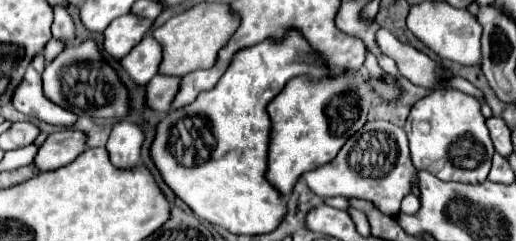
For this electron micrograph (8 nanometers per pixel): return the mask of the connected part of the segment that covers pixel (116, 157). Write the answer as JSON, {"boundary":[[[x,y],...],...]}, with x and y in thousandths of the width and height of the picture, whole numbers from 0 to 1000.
{"boundary":[[[244,494],[221,510],[205,602],[213,668],[225,693],[260,693],[271,668],[275,593],[279,593],[279,544],[271,535],[271,519]]]}

